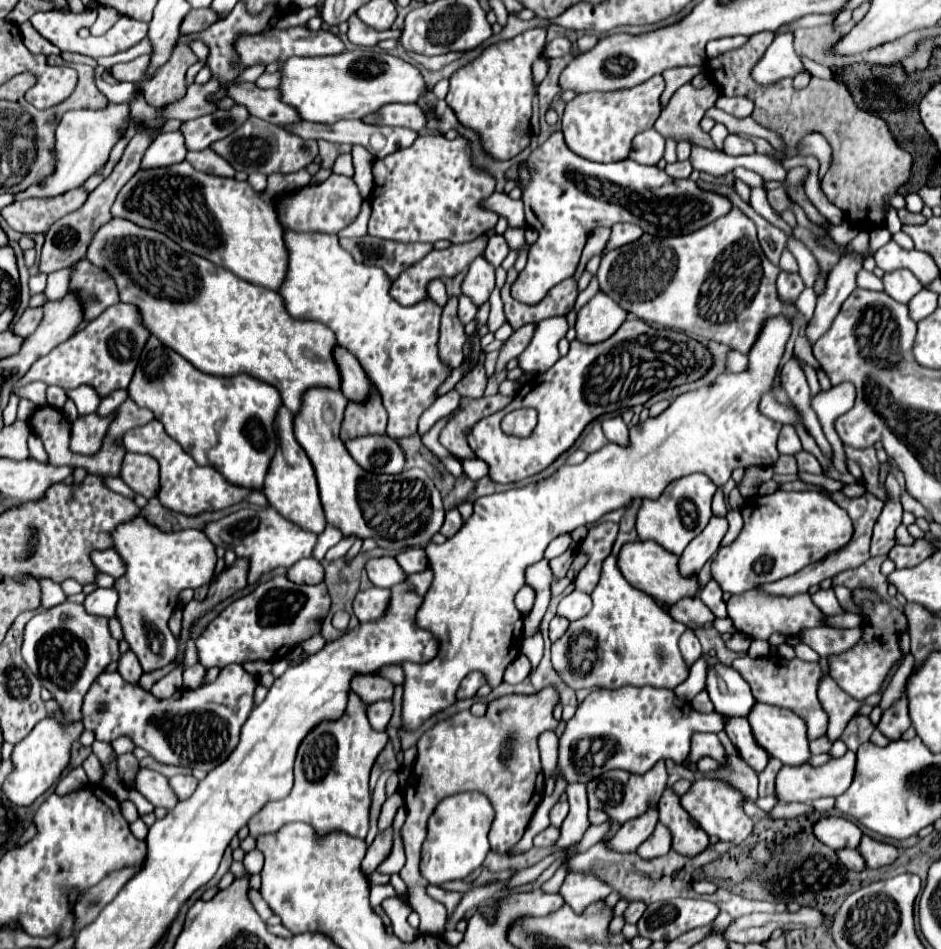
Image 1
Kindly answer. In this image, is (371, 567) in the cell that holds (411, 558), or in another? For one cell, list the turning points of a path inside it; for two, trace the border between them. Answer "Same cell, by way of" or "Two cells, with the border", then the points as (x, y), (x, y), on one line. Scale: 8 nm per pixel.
Two cells, with the border (394, 555), (394, 559), (396, 559), (396, 561), (400, 564), (400, 567), (404, 570), (404, 573), (407, 576)

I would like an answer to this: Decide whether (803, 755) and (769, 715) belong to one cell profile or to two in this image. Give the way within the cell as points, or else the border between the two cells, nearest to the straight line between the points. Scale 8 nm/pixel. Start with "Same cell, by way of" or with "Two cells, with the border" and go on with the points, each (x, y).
Same cell, by way of (779, 740)

